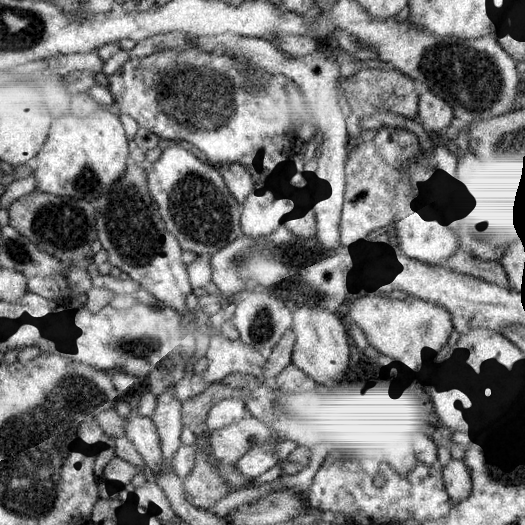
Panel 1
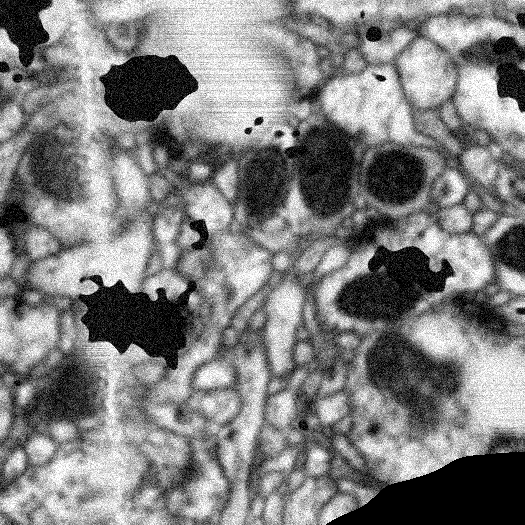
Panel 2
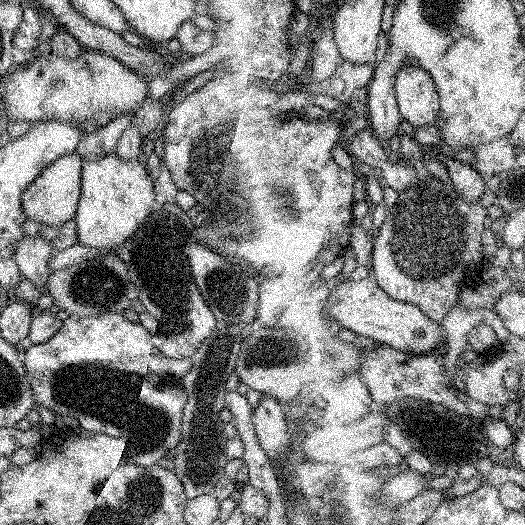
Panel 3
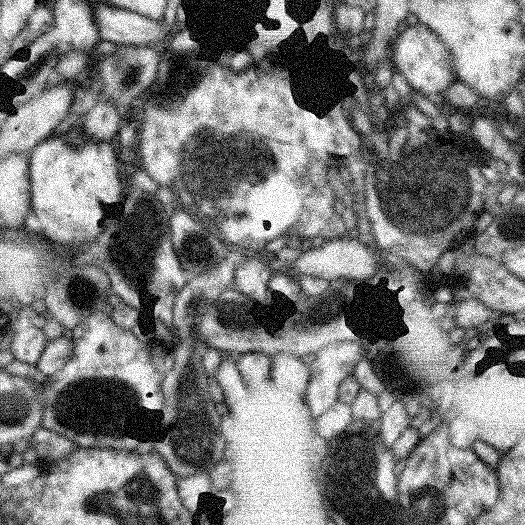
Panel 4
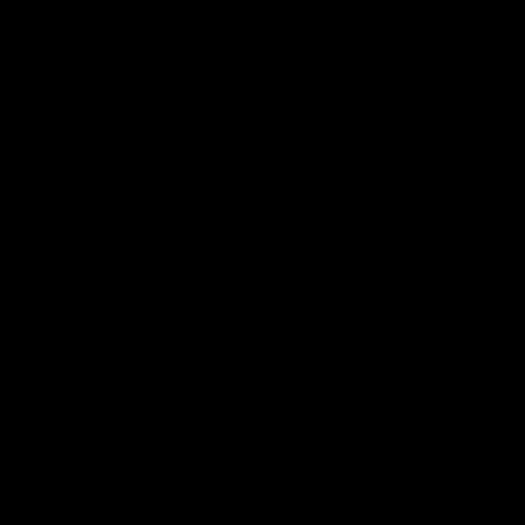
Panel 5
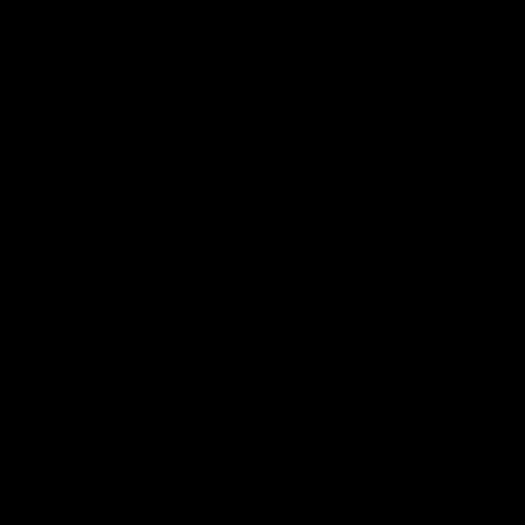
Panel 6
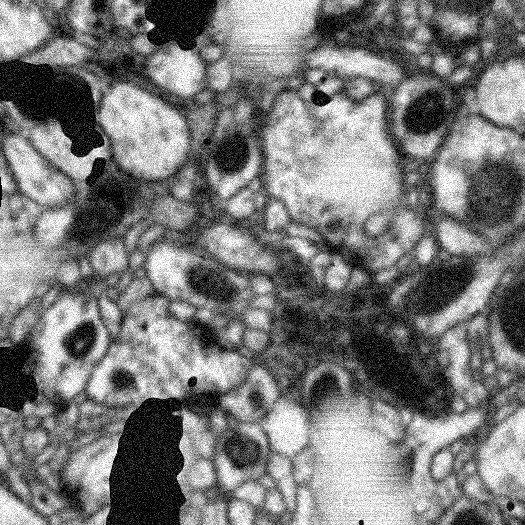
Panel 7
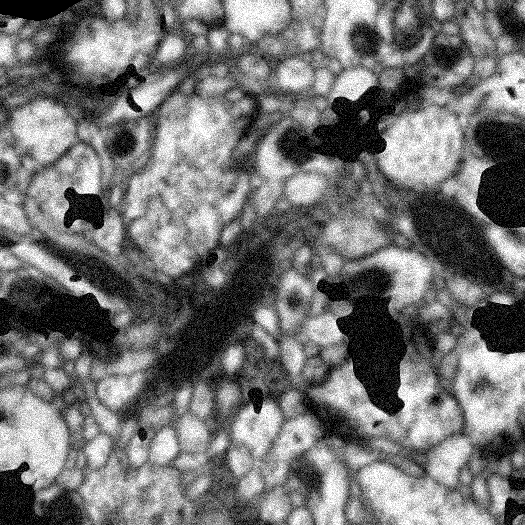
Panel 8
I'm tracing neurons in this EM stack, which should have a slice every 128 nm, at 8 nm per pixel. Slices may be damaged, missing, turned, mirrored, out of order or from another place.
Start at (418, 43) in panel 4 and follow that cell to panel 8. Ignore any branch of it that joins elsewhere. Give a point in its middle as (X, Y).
(43, 129)

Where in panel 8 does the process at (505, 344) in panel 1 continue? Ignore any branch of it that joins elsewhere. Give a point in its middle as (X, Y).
(12, 440)

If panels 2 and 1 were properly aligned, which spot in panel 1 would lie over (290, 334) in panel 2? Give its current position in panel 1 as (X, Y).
(162, 379)

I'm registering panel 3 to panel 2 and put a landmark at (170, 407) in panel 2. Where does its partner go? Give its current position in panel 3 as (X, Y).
(376, 489)

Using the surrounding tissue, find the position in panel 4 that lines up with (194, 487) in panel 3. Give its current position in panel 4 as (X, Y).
(192, 470)

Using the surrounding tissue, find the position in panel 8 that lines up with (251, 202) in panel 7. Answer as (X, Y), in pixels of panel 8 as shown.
(294, 201)

